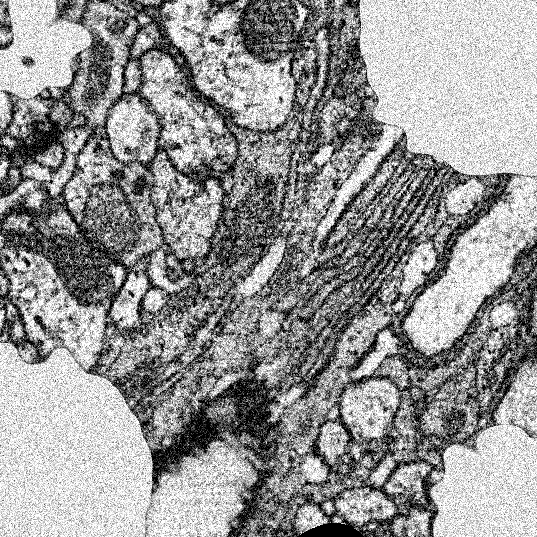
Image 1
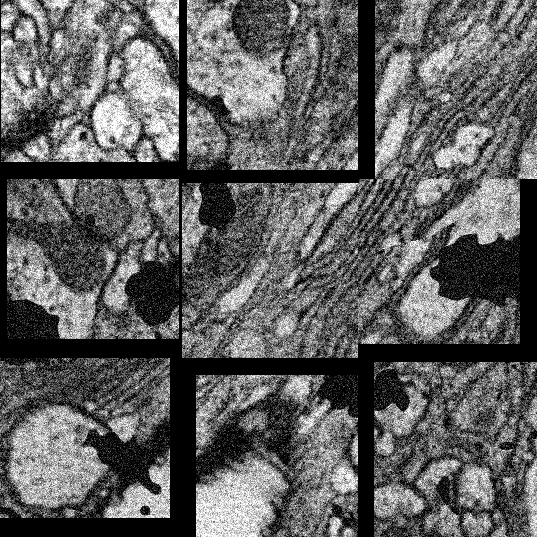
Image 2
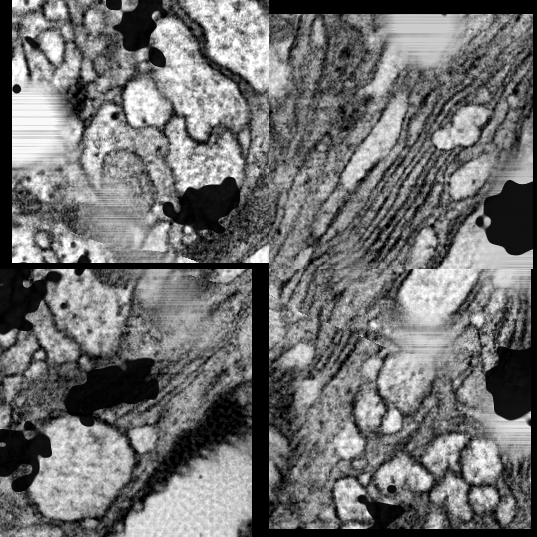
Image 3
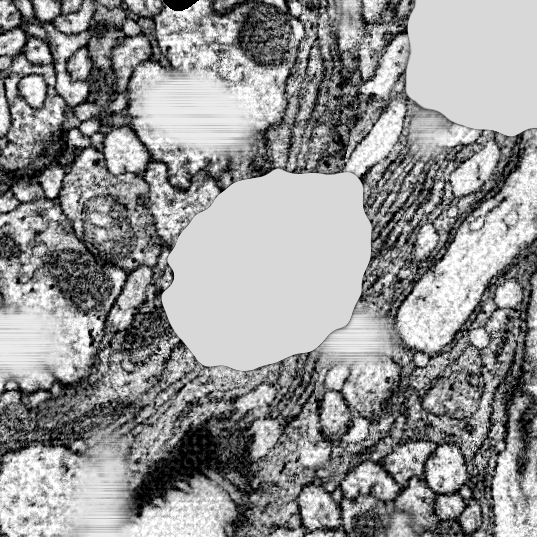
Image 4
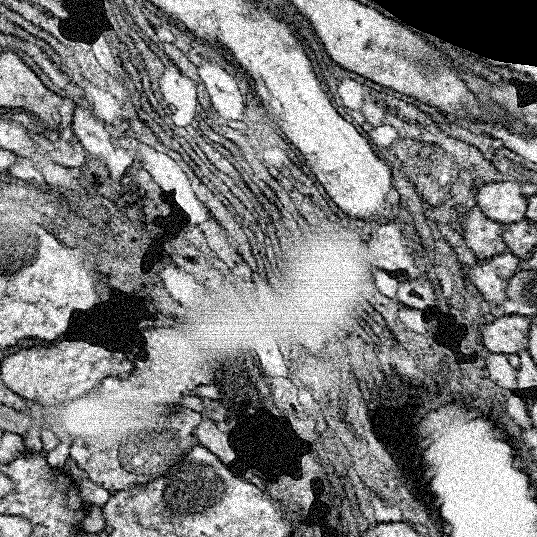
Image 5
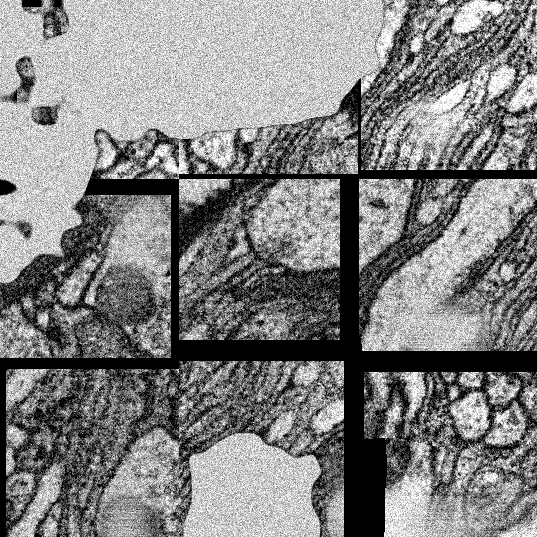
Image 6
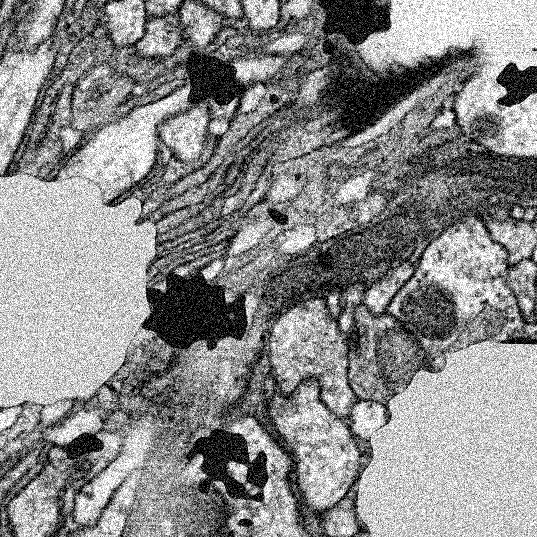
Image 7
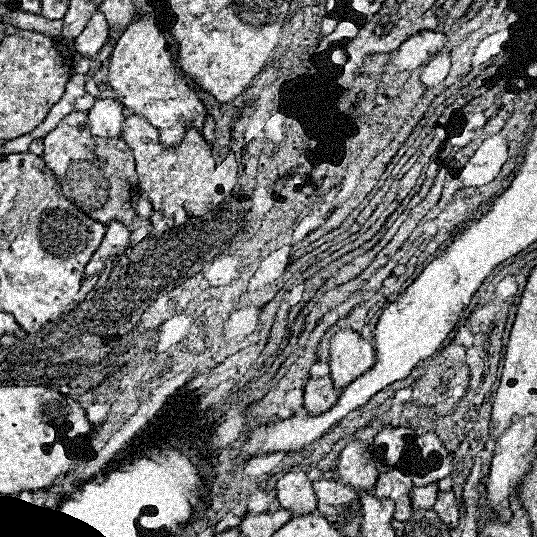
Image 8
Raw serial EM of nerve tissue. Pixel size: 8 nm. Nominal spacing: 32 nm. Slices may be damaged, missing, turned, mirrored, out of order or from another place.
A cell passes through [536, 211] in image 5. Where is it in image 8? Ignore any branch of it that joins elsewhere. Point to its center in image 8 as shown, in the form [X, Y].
[421, 498]

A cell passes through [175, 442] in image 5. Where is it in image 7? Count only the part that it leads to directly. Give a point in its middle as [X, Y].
[380, 347]

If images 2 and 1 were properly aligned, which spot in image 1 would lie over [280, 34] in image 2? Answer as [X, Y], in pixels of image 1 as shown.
[287, 37]

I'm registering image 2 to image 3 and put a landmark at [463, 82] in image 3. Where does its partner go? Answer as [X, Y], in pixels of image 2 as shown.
[464, 101]

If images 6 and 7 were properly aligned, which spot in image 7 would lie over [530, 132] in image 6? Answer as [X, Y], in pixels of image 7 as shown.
[74, 468]

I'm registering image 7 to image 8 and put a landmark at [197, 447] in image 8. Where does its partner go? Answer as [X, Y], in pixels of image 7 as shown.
[351, 69]

